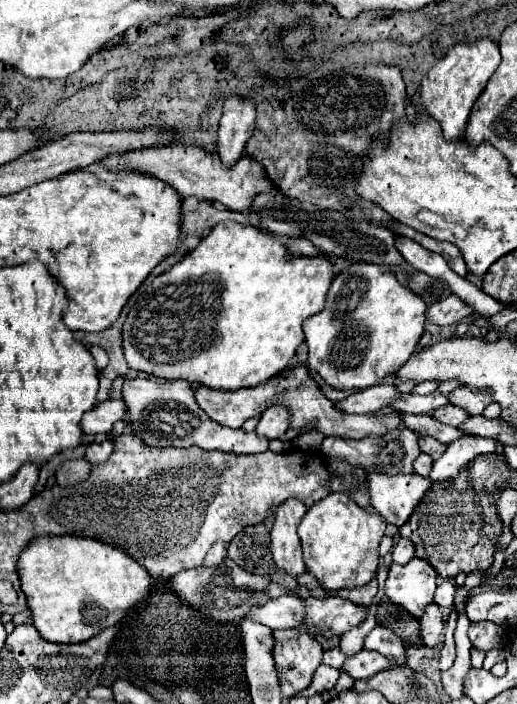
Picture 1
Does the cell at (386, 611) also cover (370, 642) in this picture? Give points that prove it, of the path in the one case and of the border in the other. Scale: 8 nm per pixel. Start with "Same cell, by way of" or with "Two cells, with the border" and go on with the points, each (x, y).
Two cells, with the border (378, 624), (380, 626), (386, 627), (387, 629), (391, 629), (393, 633), (396, 633), (401, 638), (401, 641), (403, 641), (404, 646), (406, 648)

